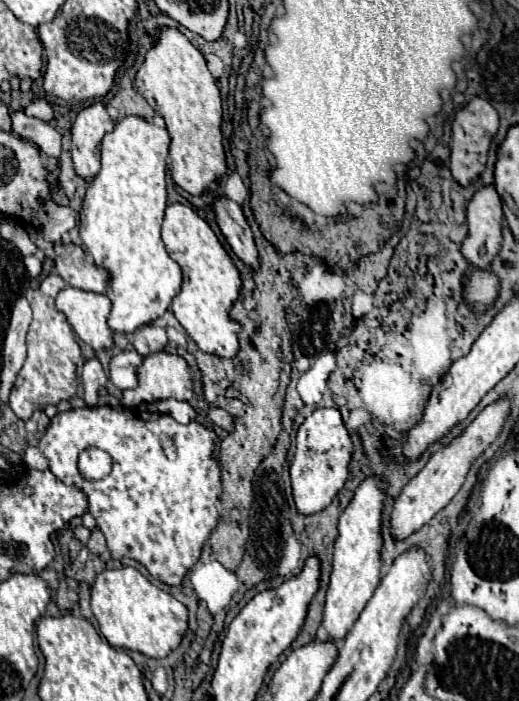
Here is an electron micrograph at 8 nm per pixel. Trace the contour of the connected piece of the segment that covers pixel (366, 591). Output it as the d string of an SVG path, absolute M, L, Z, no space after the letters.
M368 476L354 490L354 498L346 506L338 522L338 538L334 544L334 570L330 578L330 588L326 592L326 608L322 626L326 638L340 642L348 634L350 626L360 616L360 610L368 604L368 598L374 594L380 584L382 572L382 508L386 500L384 478Z

